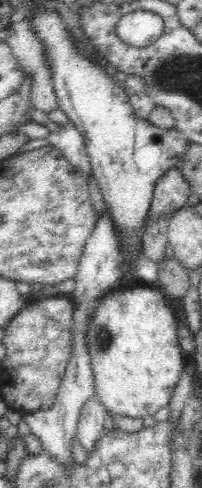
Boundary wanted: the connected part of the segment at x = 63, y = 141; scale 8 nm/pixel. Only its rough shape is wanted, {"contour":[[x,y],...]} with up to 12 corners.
{"contour":[[73,124],[48,131],[47,145],[86,178],[92,175],[85,140]]}

